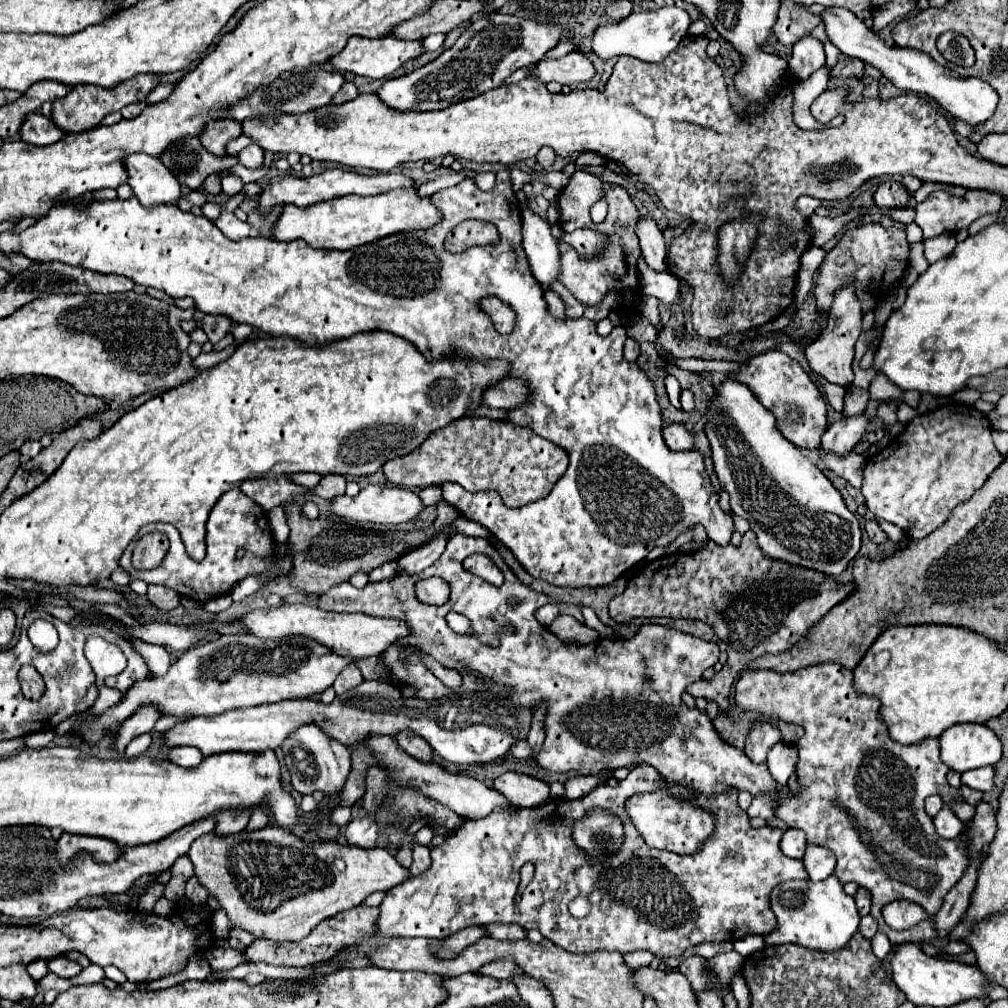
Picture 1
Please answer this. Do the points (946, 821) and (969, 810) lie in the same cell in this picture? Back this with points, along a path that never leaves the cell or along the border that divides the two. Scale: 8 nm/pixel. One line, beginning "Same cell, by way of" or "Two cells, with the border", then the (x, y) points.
Two cells, with the border (951, 804), (954, 814), (957, 815), (957, 817), (961, 821), (963, 821), (963, 823), (966, 824)

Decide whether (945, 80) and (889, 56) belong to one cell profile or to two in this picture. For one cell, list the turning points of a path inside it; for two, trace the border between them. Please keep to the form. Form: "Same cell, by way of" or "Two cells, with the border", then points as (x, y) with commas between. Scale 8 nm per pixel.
Same cell, by way of (939, 82), (908, 60)

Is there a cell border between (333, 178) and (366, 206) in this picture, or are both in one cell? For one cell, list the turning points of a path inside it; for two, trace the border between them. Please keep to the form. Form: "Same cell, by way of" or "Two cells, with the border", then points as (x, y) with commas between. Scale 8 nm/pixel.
Two cells, with the border (306, 207), (321, 201), (336, 199), (337, 197), (352, 194), (373, 196), (401, 188)

